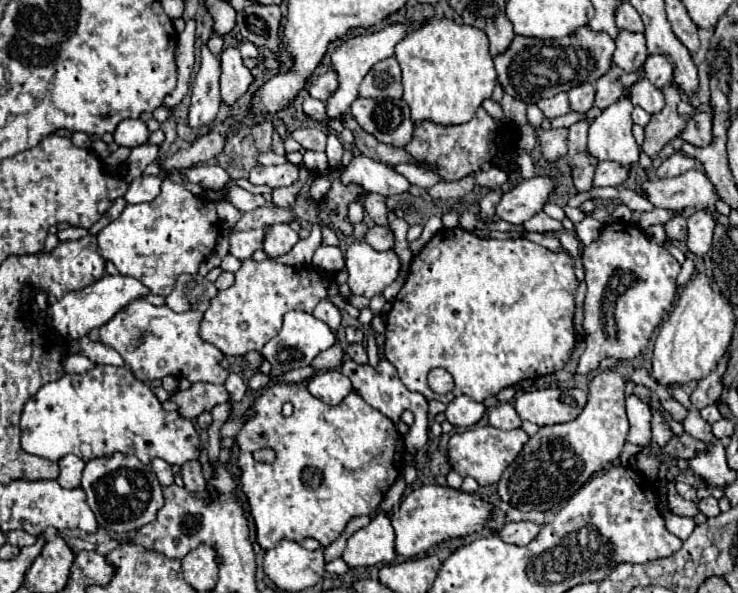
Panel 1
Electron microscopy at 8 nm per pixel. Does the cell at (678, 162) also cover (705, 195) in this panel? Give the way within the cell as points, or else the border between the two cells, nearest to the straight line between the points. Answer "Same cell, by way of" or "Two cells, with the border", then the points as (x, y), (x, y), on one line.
Two cells, with the border (656, 177), (678, 177), (679, 175), (682, 175), (683, 173), (686, 173), (687, 171), (690, 171), (691, 169), (694, 169), (698, 166)

